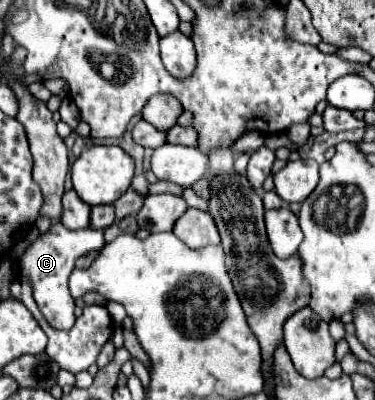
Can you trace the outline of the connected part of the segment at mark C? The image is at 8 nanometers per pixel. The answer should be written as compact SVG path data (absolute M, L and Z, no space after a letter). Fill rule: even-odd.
M53 223L45 235L39 235L27 251L19 259L21 273L29 277L33 285L33 297L47 319L47 323L55 329L71 329L75 323L75 299L67 289L67 279L75 267L75 261L91 251L103 249L105 239L101 229L79 229L69 231L61 223Z

